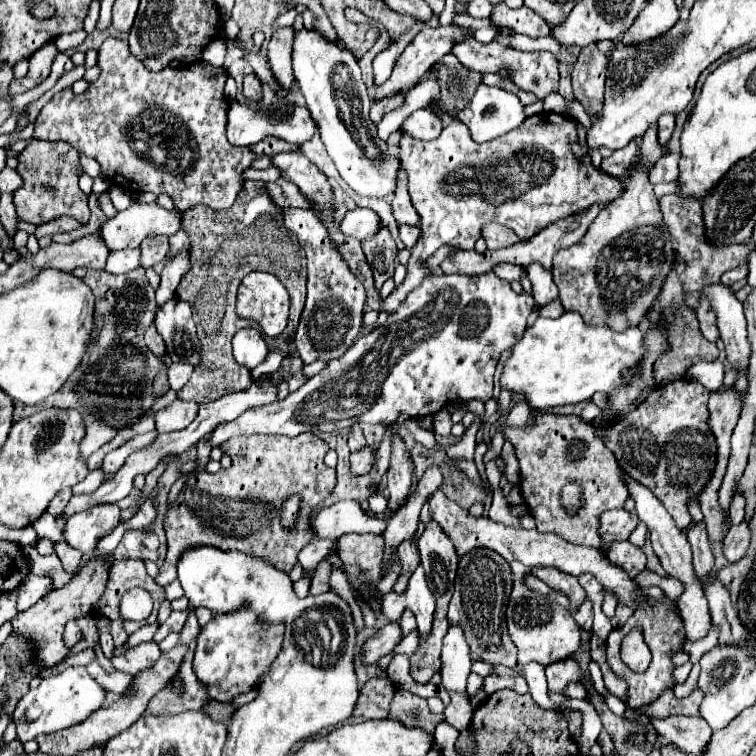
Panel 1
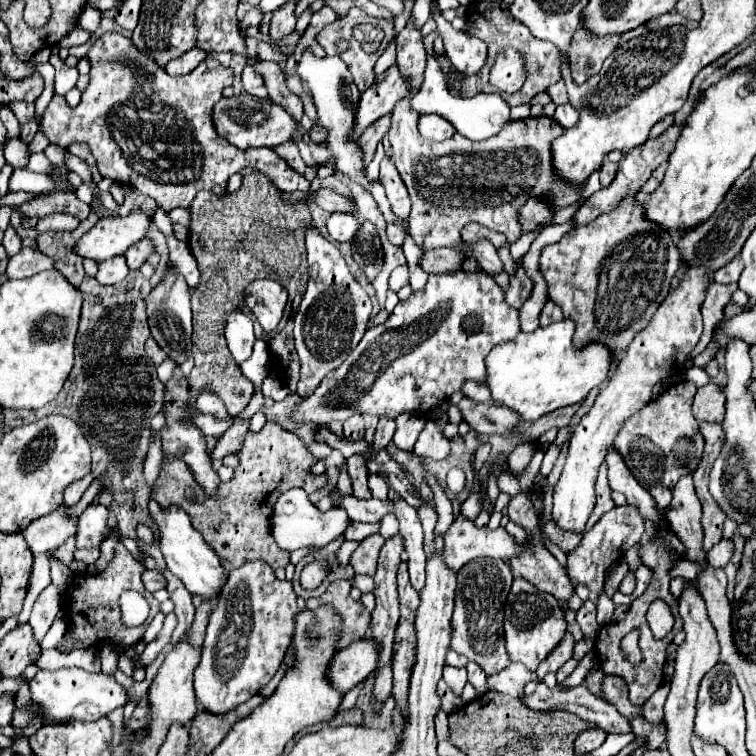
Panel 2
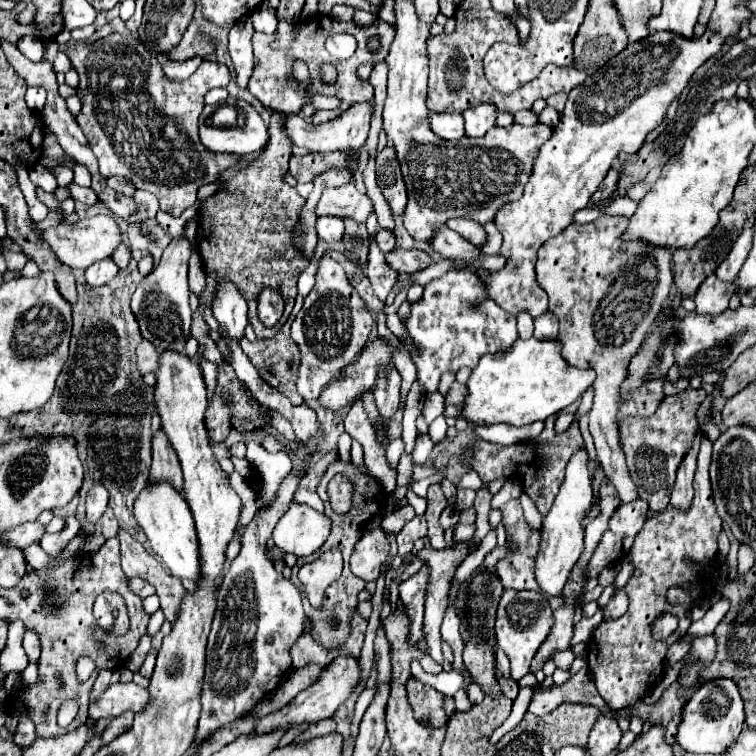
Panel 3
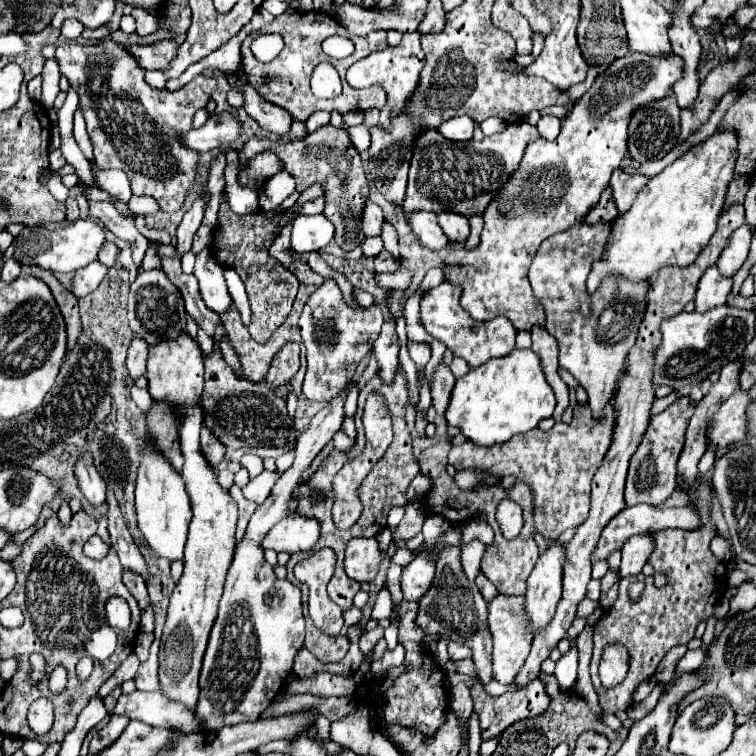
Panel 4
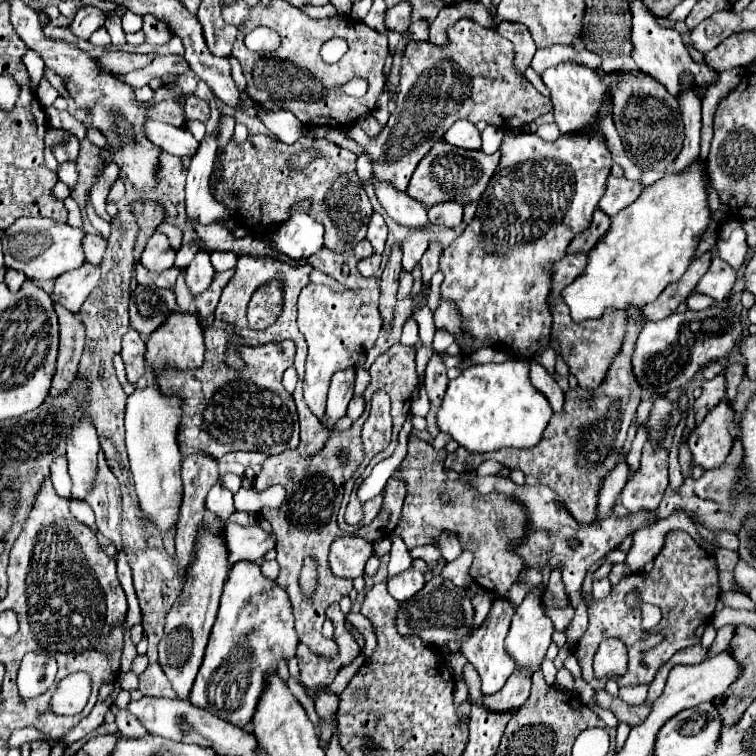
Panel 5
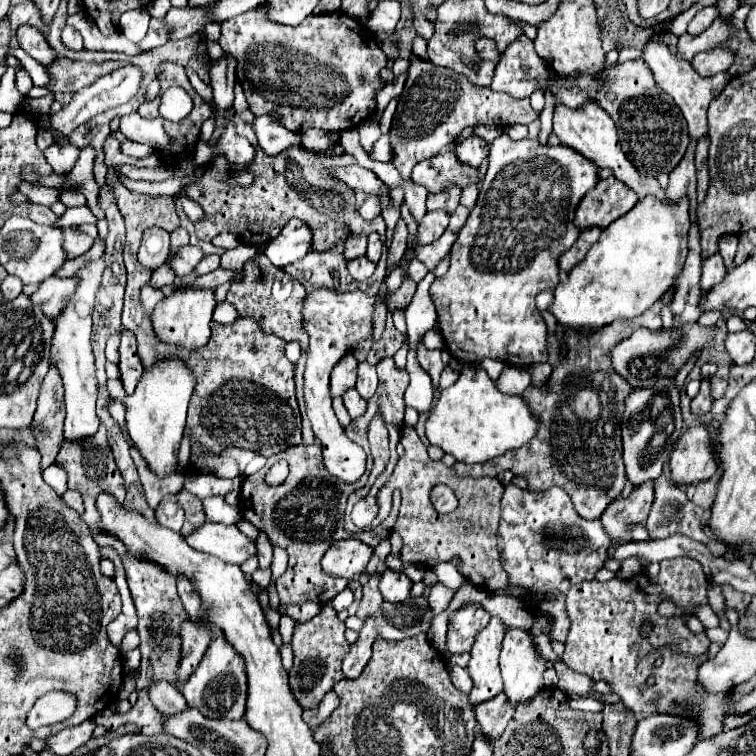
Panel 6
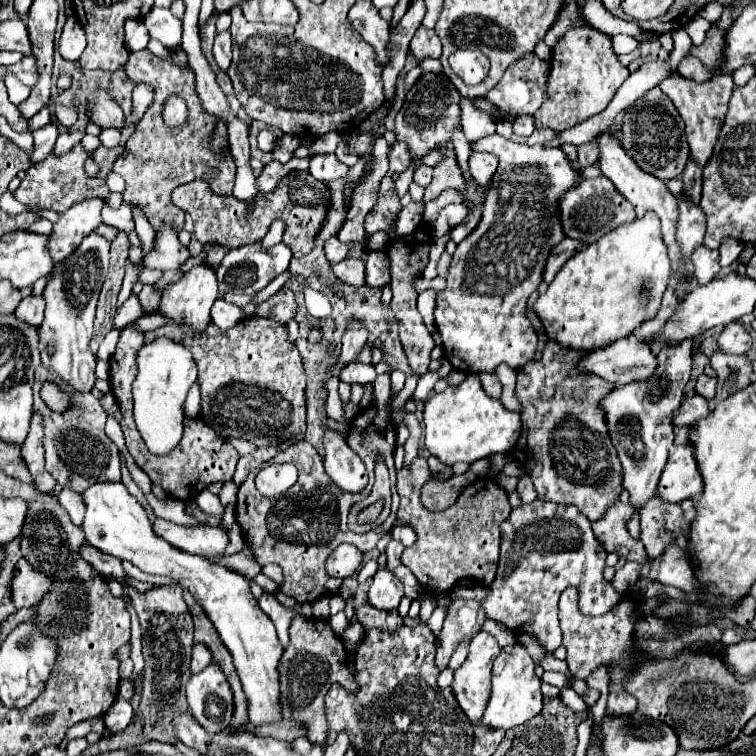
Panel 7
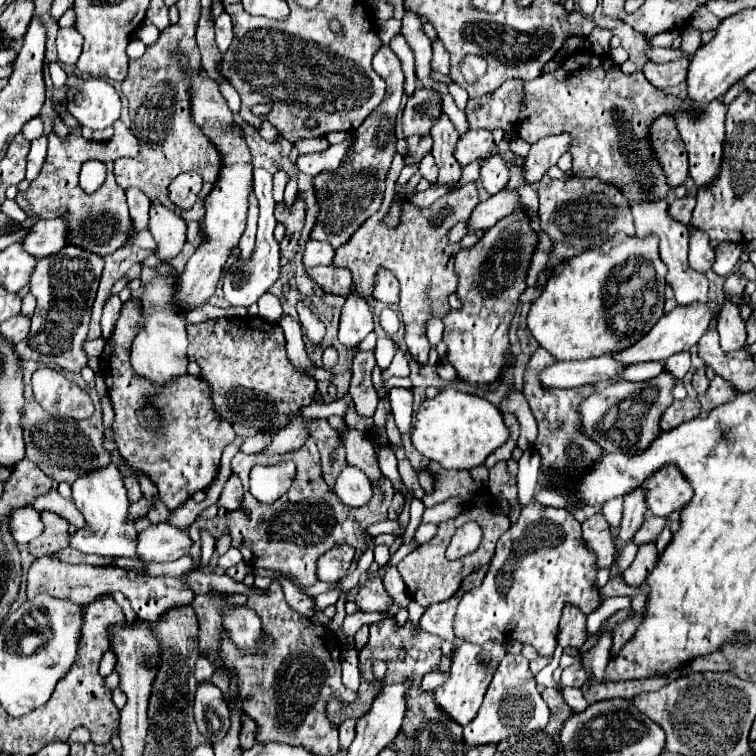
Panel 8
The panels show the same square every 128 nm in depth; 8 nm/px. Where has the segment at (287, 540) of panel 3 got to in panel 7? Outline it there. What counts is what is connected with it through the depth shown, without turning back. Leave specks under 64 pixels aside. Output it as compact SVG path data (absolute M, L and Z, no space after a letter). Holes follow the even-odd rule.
M96 390L96 394L98 394L102 406L106 408L106 412L108 412L108 414L114 414L116 420L120 420L120 410L116 408L116 400L114 400L114 396L112 396L112 394L102 394L102 392L98 392L98 390ZM156 518L154 534L182 552L204 558L220 558L228 546L228 534L224 528L210 528L204 524L198 528L184 528L163 518Z

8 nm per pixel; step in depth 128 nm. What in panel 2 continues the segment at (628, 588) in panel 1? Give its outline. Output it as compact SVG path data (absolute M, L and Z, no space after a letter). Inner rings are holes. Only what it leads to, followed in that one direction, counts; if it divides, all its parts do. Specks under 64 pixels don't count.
M458 516L454 522L456 524L452 524L446 532L442 556L444 564L452 572L458 572L464 564L468 564L468 560L474 558L500 558L508 562L512 556L528 550L528 544L518 546L504 528L476 528L474 522L466 520L464 516Z

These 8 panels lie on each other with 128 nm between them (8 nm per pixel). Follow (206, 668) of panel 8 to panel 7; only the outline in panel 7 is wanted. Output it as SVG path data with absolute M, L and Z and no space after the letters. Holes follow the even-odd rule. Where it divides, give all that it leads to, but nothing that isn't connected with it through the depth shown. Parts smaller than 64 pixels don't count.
M194 644L192 648L192 672L202 672L212 662L212 654L204 644Z

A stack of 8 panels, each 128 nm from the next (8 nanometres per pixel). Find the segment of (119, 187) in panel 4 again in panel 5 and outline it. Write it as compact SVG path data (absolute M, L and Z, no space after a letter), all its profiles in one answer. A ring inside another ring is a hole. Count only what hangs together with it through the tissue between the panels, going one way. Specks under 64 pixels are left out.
M108 164L100 172L100 176L96 178L94 188L92 188L92 194L90 194L90 200L92 200L92 206L94 206L96 214L102 216L102 218L106 218L106 222L110 222L110 216L106 214L106 196L108 196L110 186L114 186L114 182L118 180L118 176L120 176L118 164Z

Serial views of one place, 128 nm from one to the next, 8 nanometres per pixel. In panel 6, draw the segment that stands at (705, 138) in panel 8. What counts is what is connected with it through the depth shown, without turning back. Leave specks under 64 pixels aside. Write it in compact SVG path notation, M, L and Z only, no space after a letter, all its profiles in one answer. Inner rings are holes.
M652 38L646 48L644 48L644 60L650 66L656 84L674 98L676 106L682 110L686 122L688 122L688 136L692 140L700 140L704 136L708 136L708 120L706 120L706 112L708 112L708 104L720 96L720 92L726 88L726 84L732 80L732 76L728 72L720 72L716 76L710 78L702 78L700 74L694 72L694 68L690 68L690 64L686 60L676 60L676 56L668 50L666 44L660 44L656 38Z

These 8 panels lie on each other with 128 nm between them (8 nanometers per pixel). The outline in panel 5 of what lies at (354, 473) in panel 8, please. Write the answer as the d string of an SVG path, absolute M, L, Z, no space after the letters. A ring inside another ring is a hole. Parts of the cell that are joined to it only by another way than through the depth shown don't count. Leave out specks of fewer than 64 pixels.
M430 224L420 230L410 230L410 234L404 238L404 244L402 244L402 250L404 250L402 270L404 272L412 272L412 268L420 262L422 254L426 252L428 242L430 242L428 230L430 230ZM308 284L300 296L298 296L298 328L306 336L308 342L308 360L306 360L306 376L304 376L304 400L310 408L310 412L324 422L326 420L326 394L328 394L328 384L334 372L356 366L358 358L364 356L376 342L382 328L382 316L380 316L380 289L360 290L360 288L350 288L350 290L332 290L326 284Z

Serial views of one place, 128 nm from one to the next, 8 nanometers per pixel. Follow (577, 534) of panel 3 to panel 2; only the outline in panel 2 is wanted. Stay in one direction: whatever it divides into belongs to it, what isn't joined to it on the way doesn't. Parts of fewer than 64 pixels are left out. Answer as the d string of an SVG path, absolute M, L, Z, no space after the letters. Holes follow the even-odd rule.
M684 272L682 284L676 290L670 290L650 324L640 334L636 334L636 338L624 354L624 360L614 370L614 376L606 380L606 384L602 386L596 404L580 420L570 440L566 466L558 484L554 486L552 522L556 522L558 528L578 534L584 532L586 522L596 504L594 482L598 476L598 468L604 462L604 452L608 450L608 444L614 442L620 424L648 404L648 400L652 398L652 386L660 380L678 374L684 368L686 354L692 352L702 334L700 304L704 300L704 288L710 280L710 276L700 276L700 272Z

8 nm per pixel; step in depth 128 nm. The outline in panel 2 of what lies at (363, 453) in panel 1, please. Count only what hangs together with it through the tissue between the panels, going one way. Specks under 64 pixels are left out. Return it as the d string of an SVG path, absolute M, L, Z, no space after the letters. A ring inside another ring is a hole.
M380 420L378 428L376 428L376 436L374 436L374 452L382 450L394 436L396 430L396 422L394 420ZM352 456L348 458L347 471L352 481L354 496L358 499L371 499L371 491L368 487L368 468L364 456Z

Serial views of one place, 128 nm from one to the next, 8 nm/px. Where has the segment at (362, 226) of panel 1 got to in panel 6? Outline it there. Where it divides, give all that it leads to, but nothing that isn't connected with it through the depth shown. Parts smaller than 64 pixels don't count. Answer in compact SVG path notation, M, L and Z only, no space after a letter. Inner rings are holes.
M290 220L282 232L264 248L264 254L276 268L284 268L310 252L310 228L300 220Z

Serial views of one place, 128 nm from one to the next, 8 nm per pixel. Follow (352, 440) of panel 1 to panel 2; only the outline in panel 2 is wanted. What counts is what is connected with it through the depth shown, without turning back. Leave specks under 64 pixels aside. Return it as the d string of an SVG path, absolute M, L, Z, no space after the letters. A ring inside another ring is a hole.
M354 414L346 424L344 424L344 438L346 440L358 440L364 438L366 434L366 424L360 414Z

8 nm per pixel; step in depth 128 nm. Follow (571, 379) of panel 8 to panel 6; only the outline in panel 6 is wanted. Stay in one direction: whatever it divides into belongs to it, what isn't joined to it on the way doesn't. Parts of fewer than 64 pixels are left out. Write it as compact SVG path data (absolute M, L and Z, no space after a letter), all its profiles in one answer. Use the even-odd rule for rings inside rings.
M686 324L680 332L678 330L660 330L652 332L648 328L636 330L630 338L618 342L610 350L610 360L612 368L632 386L632 388L642 388L652 384L652 380L658 380L660 376L676 376L676 372L686 364L690 354L696 348L708 348L716 336L716 328L702 328L698 324Z

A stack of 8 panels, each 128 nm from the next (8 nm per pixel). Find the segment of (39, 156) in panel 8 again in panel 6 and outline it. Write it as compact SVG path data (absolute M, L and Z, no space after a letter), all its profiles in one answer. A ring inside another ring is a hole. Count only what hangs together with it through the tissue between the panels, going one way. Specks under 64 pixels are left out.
M122 66L122 68L114 70L114 72L98 78L94 84L90 84L90 86L82 88L80 92L76 92L74 98L70 100L70 104L64 104L60 112L50 116L50 132L54 136L68 136L76 126L84 124L92 116L96 116L96 114L100 114L100 112L104 112L108 108L114 108L114 106L120 106L120 104L128 102L138 92L140 80L142 80L142 76L140 76L138 68L134 68L134 66Z

